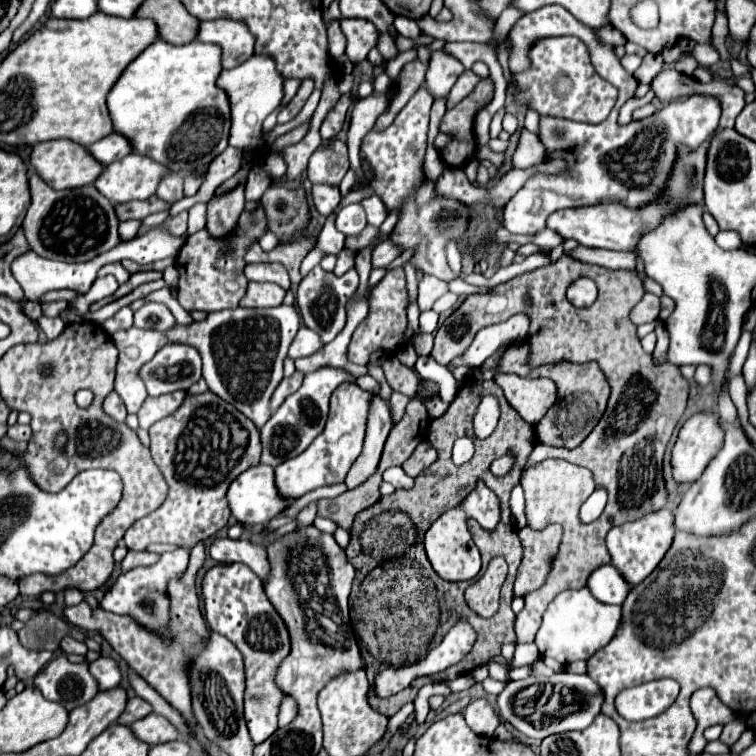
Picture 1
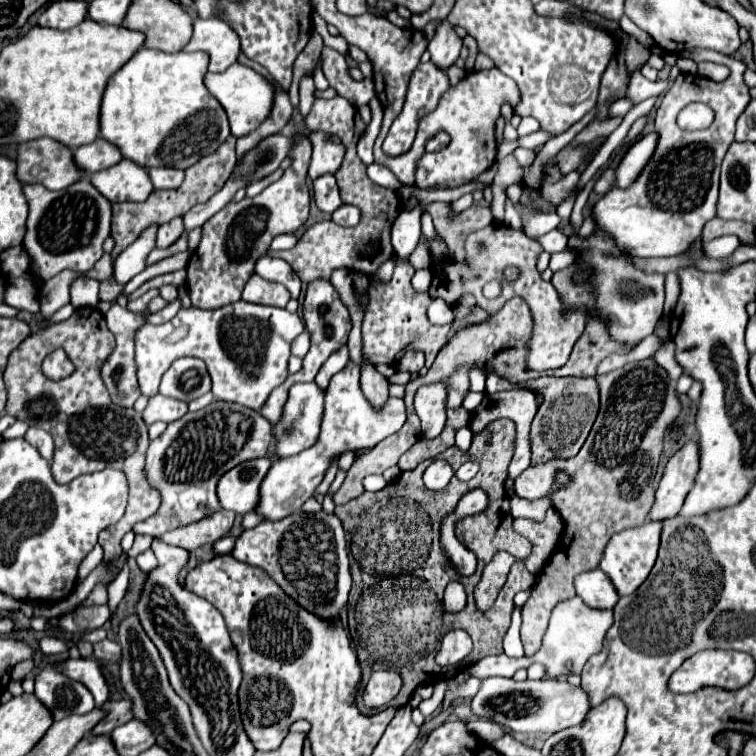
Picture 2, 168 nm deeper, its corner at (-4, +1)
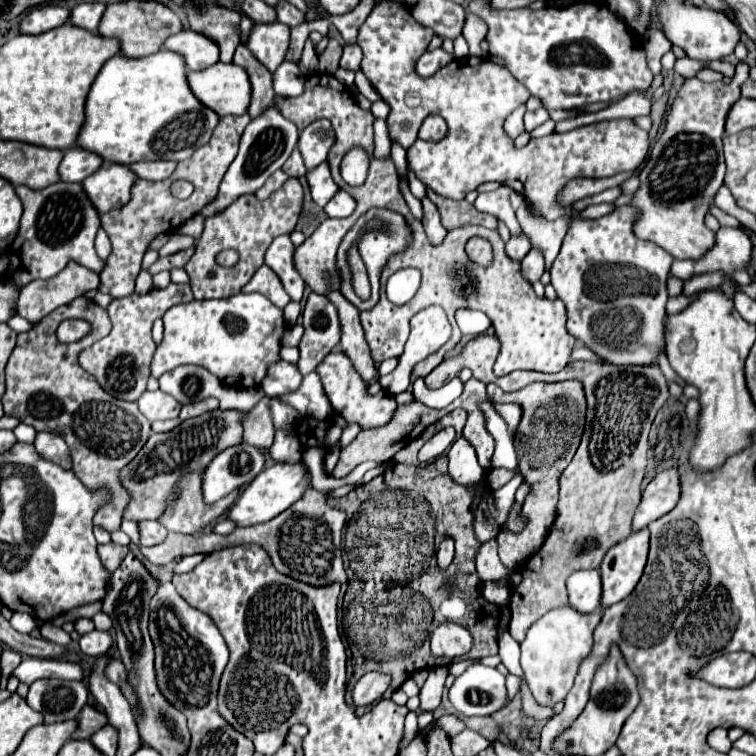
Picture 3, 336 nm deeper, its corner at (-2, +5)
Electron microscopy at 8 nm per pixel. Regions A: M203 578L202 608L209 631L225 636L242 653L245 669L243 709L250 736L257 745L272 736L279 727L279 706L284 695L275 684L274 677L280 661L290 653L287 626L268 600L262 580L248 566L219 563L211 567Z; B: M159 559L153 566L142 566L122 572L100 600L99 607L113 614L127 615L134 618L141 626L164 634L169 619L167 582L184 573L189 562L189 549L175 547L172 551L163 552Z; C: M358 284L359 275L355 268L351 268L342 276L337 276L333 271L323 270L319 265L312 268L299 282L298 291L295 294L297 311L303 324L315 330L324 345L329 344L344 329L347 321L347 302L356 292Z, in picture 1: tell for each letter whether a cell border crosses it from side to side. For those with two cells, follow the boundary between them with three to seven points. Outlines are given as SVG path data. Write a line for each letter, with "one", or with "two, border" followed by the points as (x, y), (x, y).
A: one
B: one
C: one

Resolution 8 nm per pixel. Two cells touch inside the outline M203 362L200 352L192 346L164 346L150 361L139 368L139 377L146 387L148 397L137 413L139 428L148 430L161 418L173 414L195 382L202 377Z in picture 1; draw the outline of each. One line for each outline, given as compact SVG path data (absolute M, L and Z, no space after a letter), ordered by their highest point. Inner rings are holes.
M164 346L158 349L150 361L139 368L139 377L146 387L150 397L175 392L175 390L189 391L195 382L202 377L203 362L200 352L192 346Z
M175 390L175 392L155 397L146 397L144 403L137 413L139 428L148 430L161 418L173 414L182 404L187 391Z

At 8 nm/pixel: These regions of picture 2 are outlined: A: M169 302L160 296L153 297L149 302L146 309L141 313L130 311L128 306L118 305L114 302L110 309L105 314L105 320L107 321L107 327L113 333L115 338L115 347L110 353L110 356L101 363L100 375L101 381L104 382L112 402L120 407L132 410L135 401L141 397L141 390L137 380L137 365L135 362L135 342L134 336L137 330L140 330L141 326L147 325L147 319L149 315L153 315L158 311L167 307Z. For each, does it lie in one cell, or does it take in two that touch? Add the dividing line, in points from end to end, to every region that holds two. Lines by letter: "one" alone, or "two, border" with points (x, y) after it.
A: one

